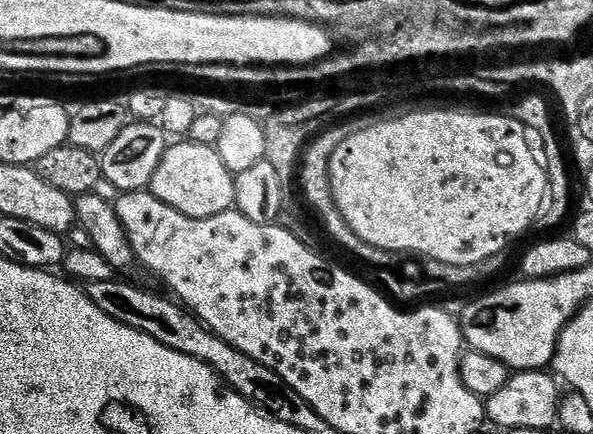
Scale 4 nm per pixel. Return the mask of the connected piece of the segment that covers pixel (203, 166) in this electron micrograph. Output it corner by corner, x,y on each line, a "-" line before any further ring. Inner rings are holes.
184,139
165,148
162,163
158,163
158,171
154,171
150,191
155,197
162,199
162,203
174,207
174,211
182,211
182,215
206,219
235,206
235,186
234,174
228,170
226,163
222,163
222,155
218,155
215,147

